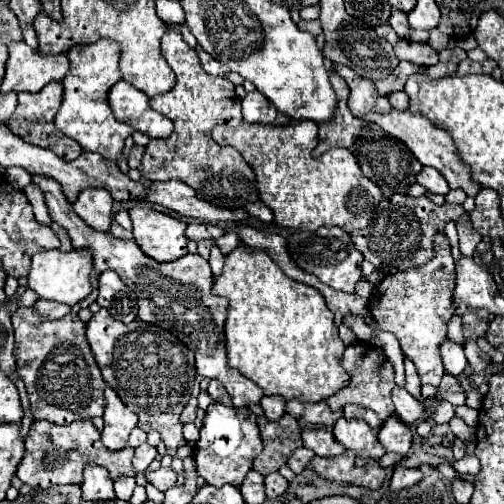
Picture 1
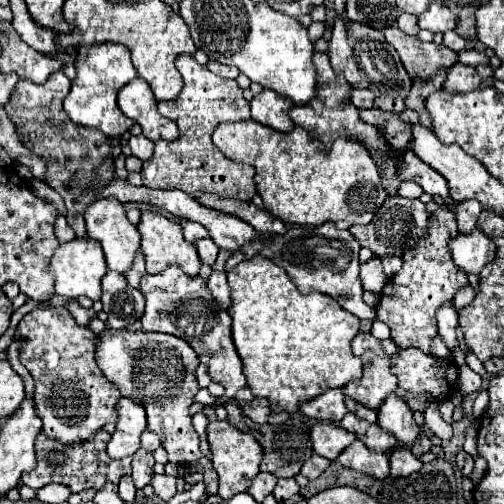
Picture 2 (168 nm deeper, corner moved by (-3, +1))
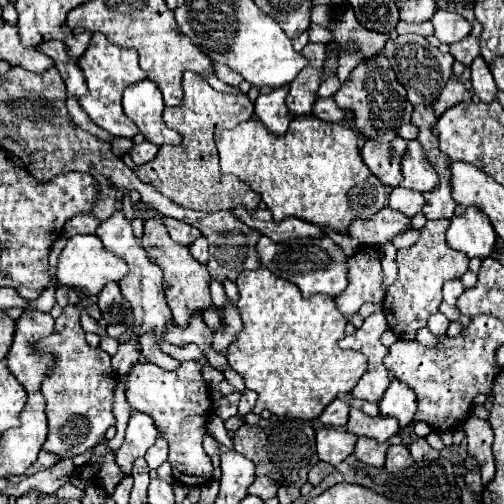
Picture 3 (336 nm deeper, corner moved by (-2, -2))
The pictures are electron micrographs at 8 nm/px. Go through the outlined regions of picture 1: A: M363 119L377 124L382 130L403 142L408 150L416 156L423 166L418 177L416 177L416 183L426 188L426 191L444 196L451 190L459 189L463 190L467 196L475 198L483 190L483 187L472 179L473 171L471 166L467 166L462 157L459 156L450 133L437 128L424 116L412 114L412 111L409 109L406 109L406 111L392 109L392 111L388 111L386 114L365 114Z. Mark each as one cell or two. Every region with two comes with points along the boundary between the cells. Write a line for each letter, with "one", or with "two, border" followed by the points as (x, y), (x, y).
A: two, border (423, 167), (434, 167), (451, 189)

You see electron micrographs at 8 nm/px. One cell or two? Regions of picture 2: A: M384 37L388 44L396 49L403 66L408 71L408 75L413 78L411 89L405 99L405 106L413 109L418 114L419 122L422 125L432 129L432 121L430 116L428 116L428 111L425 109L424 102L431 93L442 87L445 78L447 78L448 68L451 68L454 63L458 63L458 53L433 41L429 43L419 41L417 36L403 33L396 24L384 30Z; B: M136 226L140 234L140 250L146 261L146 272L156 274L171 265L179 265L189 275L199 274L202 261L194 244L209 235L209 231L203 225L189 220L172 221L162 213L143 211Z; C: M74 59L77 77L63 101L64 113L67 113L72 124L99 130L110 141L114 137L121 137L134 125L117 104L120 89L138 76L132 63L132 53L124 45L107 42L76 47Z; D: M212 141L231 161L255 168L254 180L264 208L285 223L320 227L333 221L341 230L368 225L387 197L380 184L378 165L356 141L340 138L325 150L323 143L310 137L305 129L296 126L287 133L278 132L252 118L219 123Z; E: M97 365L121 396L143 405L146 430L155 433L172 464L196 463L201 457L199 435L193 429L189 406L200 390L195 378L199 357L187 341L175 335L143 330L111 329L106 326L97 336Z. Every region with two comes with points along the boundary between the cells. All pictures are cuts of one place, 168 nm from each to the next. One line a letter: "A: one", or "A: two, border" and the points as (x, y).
A: two, border (447, 68), (439, 69), (430, 77), (417, 76), (413, 79)
B: two, border (180, 222), (182, 235), (193, 244)
C: one
D: one
E: one

